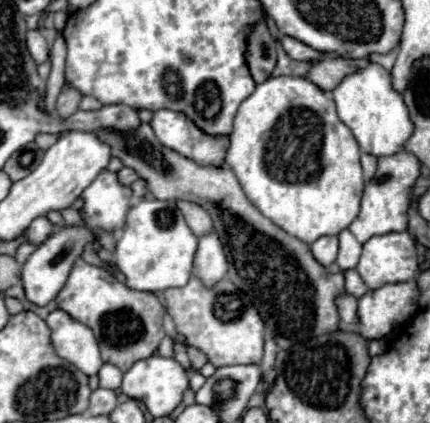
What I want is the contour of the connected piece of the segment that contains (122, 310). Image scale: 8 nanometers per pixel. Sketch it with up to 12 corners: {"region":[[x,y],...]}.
{"region":[[74,263],[56,303],[122,373],[164,337],[154,293]]}

